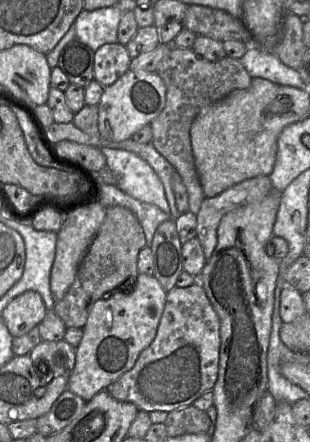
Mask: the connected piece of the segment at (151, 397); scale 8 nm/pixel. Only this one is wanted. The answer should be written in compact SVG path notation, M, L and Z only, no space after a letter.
M195 281L188 287L174 287L167 292L165 307L157 333L150 345L137 358L134 366L106 389L123 402L131 402L146 412L171 412L189 405L206 392L212 391L218 374L220 348L220 320L204 288Z

